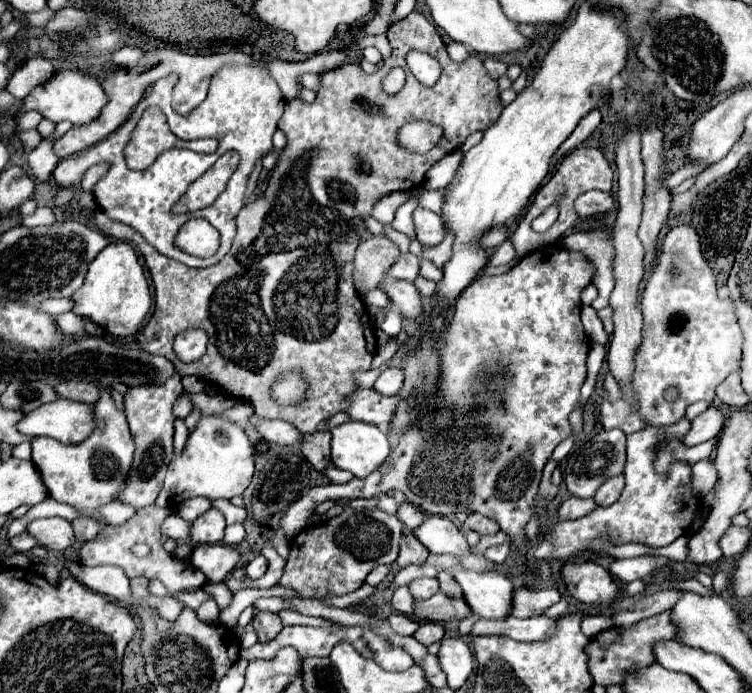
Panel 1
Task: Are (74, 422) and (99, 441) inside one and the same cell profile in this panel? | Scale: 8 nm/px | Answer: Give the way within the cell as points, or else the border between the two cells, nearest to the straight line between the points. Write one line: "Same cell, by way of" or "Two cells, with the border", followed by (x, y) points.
Two cells, with the border (33, 437), (49, 436), (59, 440), (63, 445), (78, 445), (85, 442), (97, 428), (97, 418), (93, 411), (93, 405)

